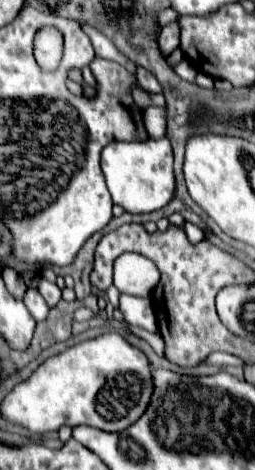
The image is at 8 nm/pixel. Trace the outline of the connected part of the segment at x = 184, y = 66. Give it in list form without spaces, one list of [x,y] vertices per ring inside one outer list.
[[[183,60],[181,64],[177,64],[175,68],[173,68],[183,80],[187,80],[187,82],[195,82],[195,76],[197,76],[197,70],[187,62],[187,60]]]

